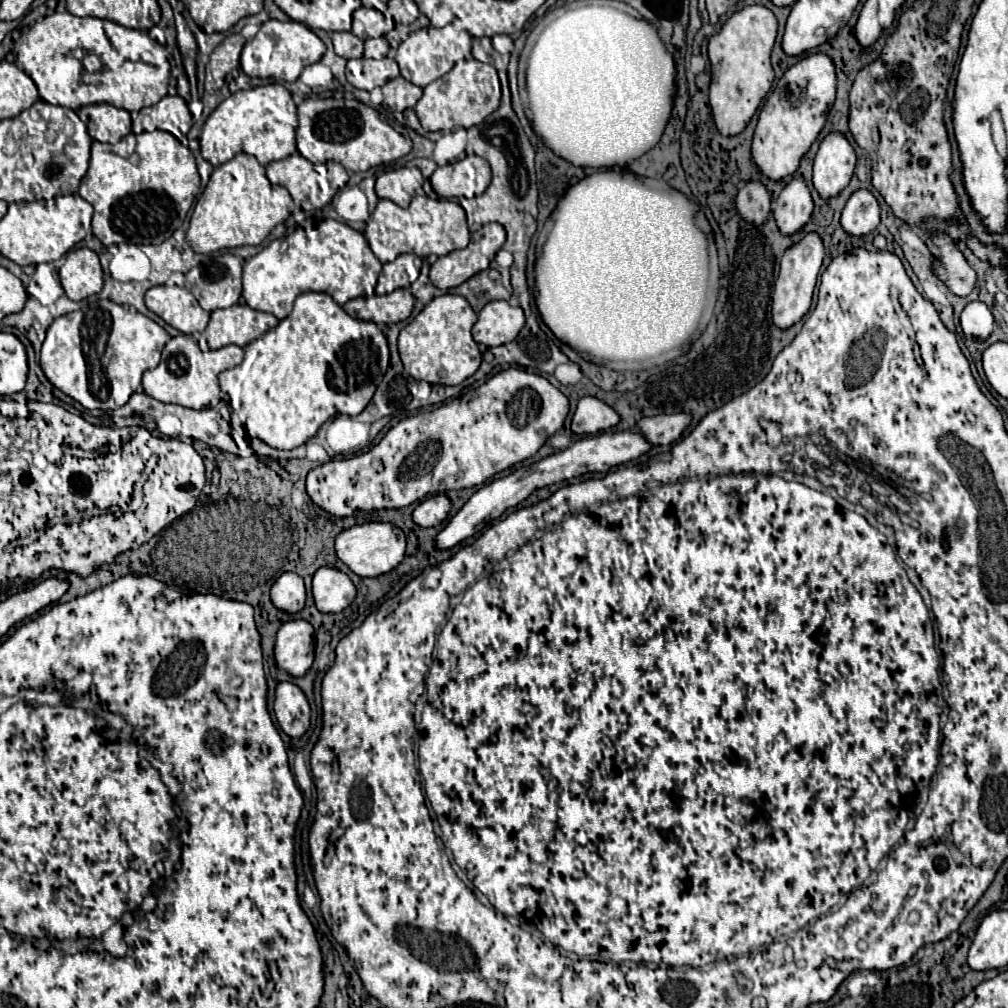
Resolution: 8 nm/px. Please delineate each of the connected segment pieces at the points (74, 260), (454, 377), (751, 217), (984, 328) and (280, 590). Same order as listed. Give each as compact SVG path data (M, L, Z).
M90 248L68 252L58 274L70 300L78 302L102 290L102 266Z
M444 294L430 300L424 310L400 330L398 350L404 370L412 378L426 380L430 384L462 384L480 368L480 350L478 344L472 340L474 324L476 312L470 308L466 298Z
M748 180L742 184L736 196L736 208L746 222L764 224L770 214L772 196L760 180Z
M970 302L960 314L960 324L966 338L984 342L992 334L994 318L984 302Z
M284 572L270 590L272 602L278 610L284 610L286 614L296 614L304 608L306 602L306 588L304 580L294 572Z

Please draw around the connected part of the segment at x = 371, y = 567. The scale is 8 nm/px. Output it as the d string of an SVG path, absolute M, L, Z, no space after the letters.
M368 522L352 526L348 530L342 530L336 538L338 558L358 576L380 576L394 570L402 562L404 550L406 550L404 532L388 522Z

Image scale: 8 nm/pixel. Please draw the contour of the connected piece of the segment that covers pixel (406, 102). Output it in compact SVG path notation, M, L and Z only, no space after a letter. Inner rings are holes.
M402 76L386 82L382 86L382 92L384 92L384 104L392 112L404 112L406 108L414 108L422 96L422 88L414 86L412 82L404 80Z

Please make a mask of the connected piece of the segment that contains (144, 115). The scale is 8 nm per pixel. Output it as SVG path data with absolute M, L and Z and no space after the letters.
M164 96L158 104L144 107L132 120L132 132L164 130L173 134L182 144L188 145L188 130L192 128L192 114L180 96Z

